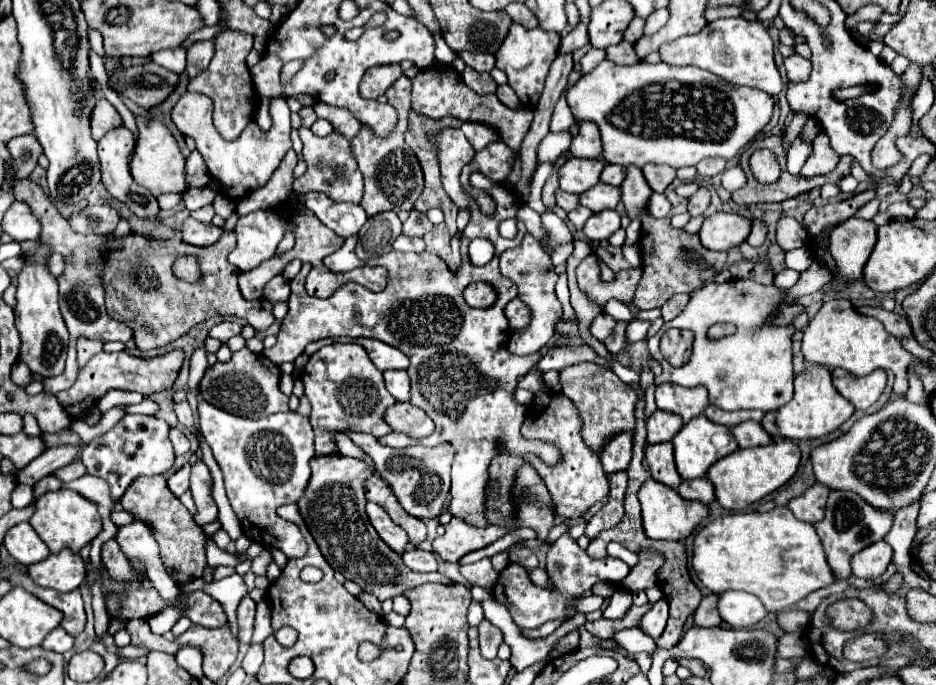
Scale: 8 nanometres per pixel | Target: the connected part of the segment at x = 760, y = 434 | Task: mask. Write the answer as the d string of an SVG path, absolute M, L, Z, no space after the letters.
M741 422L733 428L733 436L739 442L739 448L751 448L751 446L767 446L773 442L773 438L763 430L759 422Z

